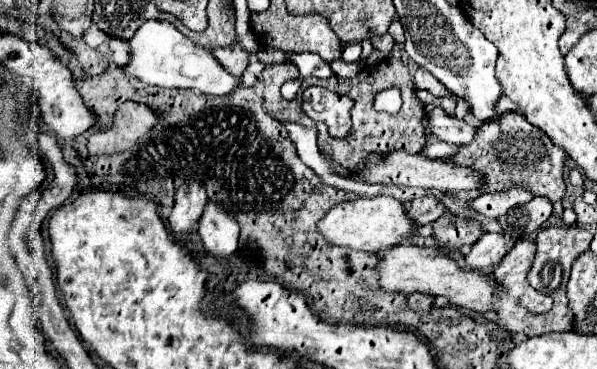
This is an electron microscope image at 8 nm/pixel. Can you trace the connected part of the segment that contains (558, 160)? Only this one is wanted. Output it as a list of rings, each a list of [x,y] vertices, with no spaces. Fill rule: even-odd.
[[[504,113],[496,123],[486,123],[476,131],[476,139],[468,147],[460,147],[460,155],[450,159],[458,165],[472,167],[474,171],[480,171],[488,179],[488,187],[476,189],[476,191],[462,191],[454,193],[460,201],[472,201],[482,193],[488,191],[504,191],[508,187],[528,187],[534,195],[548,197],[552,203],[562,199],[566,193],[566,185],[562,179],[564,173],[564,149],[554,145],[544,131],[530,125],[522,115],[516,113]]]

